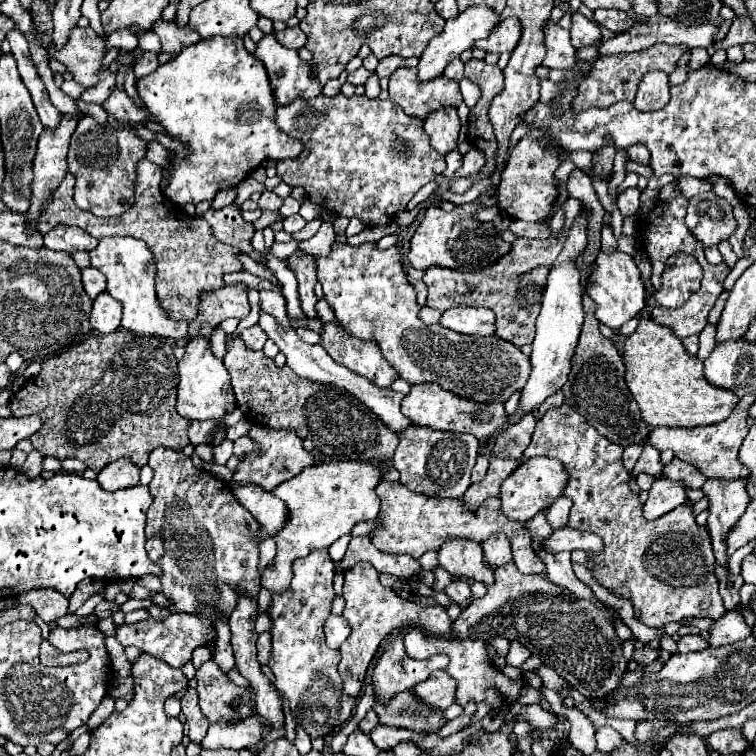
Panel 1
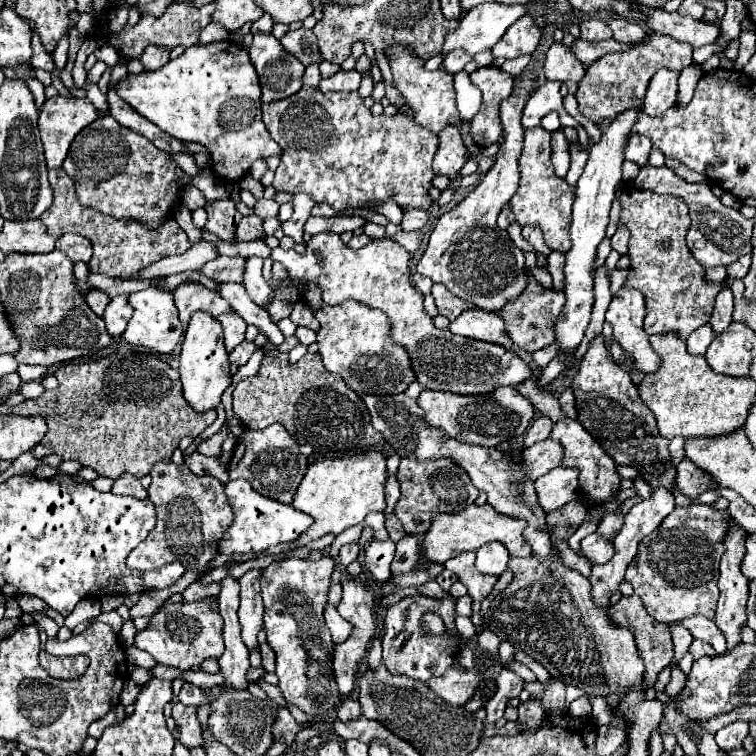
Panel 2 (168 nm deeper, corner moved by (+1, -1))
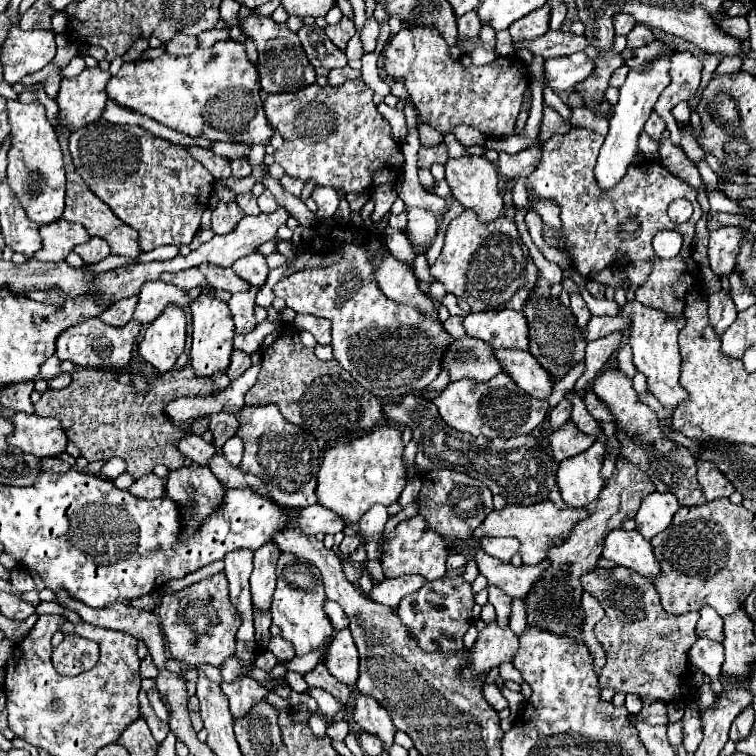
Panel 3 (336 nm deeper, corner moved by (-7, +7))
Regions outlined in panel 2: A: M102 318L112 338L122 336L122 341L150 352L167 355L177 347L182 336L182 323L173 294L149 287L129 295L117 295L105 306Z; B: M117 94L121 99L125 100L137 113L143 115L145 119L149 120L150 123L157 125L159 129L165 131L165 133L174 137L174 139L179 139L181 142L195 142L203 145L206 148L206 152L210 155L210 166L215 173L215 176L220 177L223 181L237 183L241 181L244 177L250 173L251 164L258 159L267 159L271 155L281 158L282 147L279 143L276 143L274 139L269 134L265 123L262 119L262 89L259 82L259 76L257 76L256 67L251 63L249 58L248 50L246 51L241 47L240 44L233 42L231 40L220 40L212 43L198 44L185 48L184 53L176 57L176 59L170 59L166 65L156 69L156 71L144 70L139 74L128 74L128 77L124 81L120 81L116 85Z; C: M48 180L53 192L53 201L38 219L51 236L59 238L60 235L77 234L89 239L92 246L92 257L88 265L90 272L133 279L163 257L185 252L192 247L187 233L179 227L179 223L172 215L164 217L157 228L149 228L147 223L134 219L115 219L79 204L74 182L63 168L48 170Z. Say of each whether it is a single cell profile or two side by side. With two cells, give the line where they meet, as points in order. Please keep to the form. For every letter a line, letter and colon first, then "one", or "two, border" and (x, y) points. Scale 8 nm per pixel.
A: two, border (128, 295), (126, 298), (127, 304), (132, 314), (125, 325), (122, 335)
B: one
C: one

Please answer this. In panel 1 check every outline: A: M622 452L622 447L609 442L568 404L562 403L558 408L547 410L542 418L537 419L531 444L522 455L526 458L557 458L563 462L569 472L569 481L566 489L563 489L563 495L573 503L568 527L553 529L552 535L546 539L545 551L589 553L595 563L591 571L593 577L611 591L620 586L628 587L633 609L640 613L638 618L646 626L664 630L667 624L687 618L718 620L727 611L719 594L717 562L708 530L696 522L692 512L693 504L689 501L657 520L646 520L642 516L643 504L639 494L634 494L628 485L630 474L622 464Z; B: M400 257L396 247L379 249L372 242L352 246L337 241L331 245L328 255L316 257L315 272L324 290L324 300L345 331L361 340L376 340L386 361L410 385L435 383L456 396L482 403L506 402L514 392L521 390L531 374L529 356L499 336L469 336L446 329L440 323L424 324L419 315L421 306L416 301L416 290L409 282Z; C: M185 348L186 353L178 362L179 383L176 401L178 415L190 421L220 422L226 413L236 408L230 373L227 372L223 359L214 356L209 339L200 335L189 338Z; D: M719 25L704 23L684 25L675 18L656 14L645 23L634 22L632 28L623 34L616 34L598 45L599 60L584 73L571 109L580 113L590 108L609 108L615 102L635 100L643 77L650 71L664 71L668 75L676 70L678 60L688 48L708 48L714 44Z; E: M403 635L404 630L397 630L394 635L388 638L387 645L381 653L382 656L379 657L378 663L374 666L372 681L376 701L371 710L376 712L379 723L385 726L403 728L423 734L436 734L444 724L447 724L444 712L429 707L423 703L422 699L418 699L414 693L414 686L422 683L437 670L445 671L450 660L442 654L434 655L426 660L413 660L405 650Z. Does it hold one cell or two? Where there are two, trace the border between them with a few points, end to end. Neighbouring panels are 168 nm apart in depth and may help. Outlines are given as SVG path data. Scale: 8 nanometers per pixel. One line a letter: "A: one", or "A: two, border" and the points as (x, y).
A: two, border (568, 527), (592, 531), (601, 539), (603, 543), (602, 550), (597, 553), (589, 553)
B: one
C: one
D: two, border (689, 47), (683, 43), (670, 45), (660, 42), (639, 51), (614, 53), (599, 57)
E: two, border (413, 689), (407, 688), (399, 691), (384, 702), (376, 701)

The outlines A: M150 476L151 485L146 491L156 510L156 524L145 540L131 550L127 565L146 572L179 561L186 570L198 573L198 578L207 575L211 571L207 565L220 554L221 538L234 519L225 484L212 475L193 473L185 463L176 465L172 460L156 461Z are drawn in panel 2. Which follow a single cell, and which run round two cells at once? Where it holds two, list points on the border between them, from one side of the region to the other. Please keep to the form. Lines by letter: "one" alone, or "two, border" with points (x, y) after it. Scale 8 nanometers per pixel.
A: one

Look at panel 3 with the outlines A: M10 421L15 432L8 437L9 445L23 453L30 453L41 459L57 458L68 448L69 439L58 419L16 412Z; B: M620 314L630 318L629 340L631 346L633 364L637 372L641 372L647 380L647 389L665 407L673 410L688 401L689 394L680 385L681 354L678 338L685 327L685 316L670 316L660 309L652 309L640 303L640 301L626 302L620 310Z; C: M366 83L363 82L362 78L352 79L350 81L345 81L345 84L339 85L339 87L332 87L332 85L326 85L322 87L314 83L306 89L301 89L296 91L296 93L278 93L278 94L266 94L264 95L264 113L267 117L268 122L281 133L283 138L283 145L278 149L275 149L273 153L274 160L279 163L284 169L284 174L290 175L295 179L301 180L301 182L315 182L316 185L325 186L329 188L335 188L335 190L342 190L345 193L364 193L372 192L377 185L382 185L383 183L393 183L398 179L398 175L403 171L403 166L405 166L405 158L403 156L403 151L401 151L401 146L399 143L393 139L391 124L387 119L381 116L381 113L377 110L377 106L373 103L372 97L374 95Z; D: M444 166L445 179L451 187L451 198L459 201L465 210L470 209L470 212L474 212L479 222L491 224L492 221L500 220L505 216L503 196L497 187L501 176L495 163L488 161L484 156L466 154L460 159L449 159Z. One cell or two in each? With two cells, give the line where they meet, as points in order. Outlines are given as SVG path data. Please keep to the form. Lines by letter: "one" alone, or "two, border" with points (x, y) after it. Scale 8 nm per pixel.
A: one
B: one
C: one
D: one

